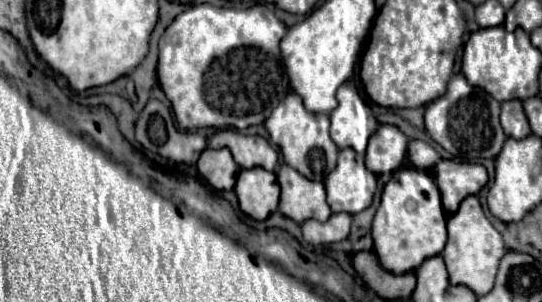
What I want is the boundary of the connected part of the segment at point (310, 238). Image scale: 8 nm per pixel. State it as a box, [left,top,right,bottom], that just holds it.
[301,214,351,244]

